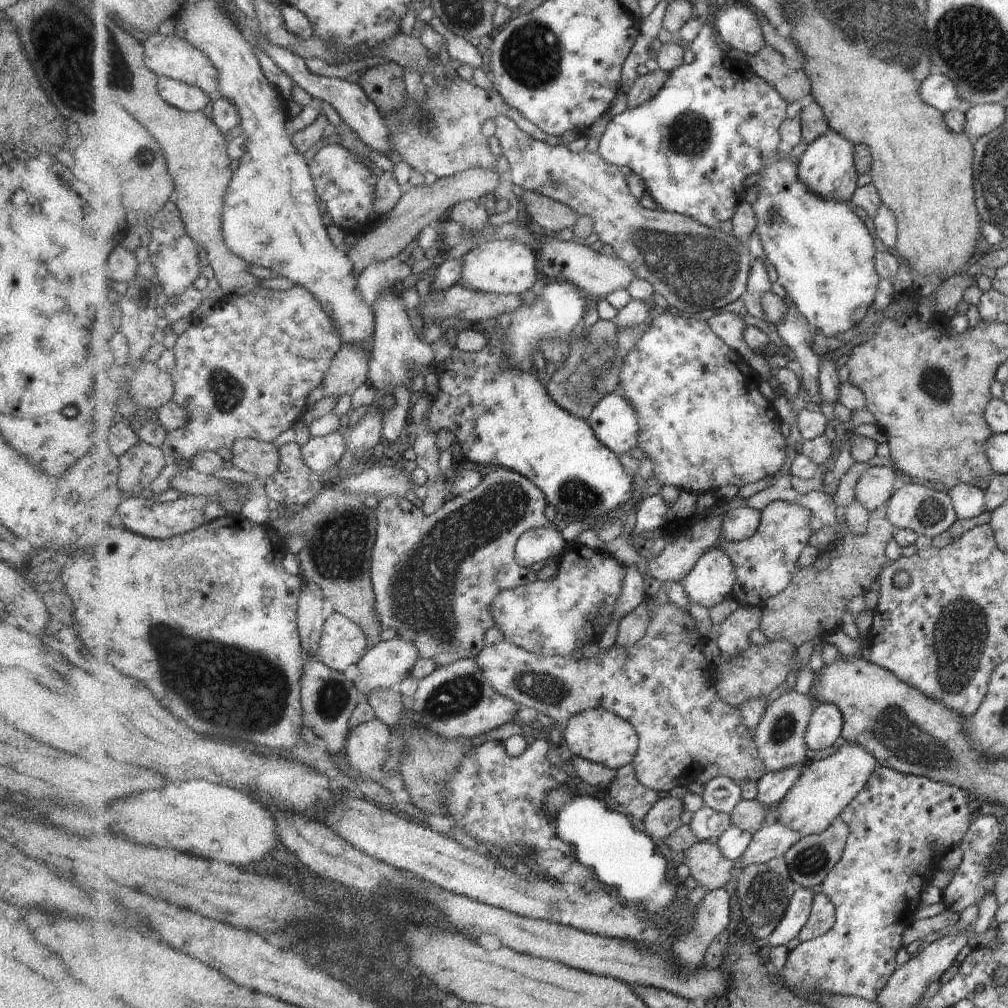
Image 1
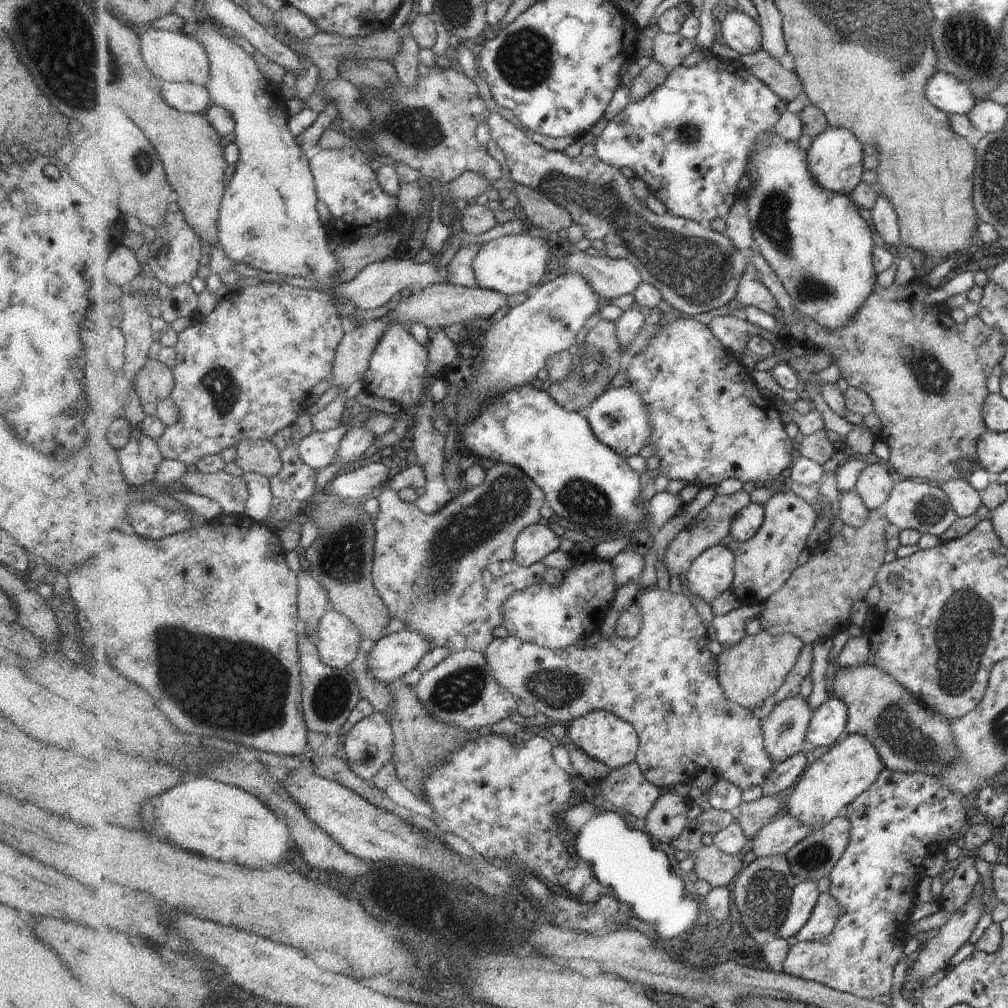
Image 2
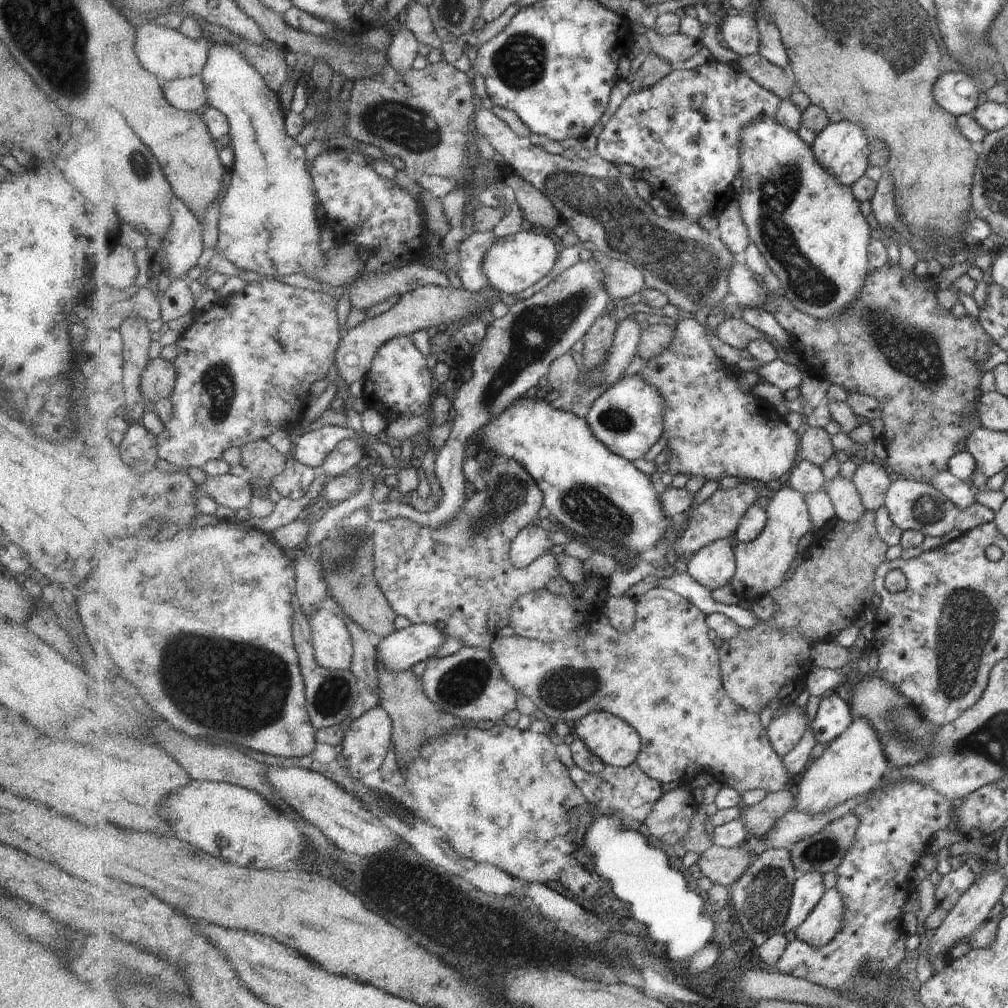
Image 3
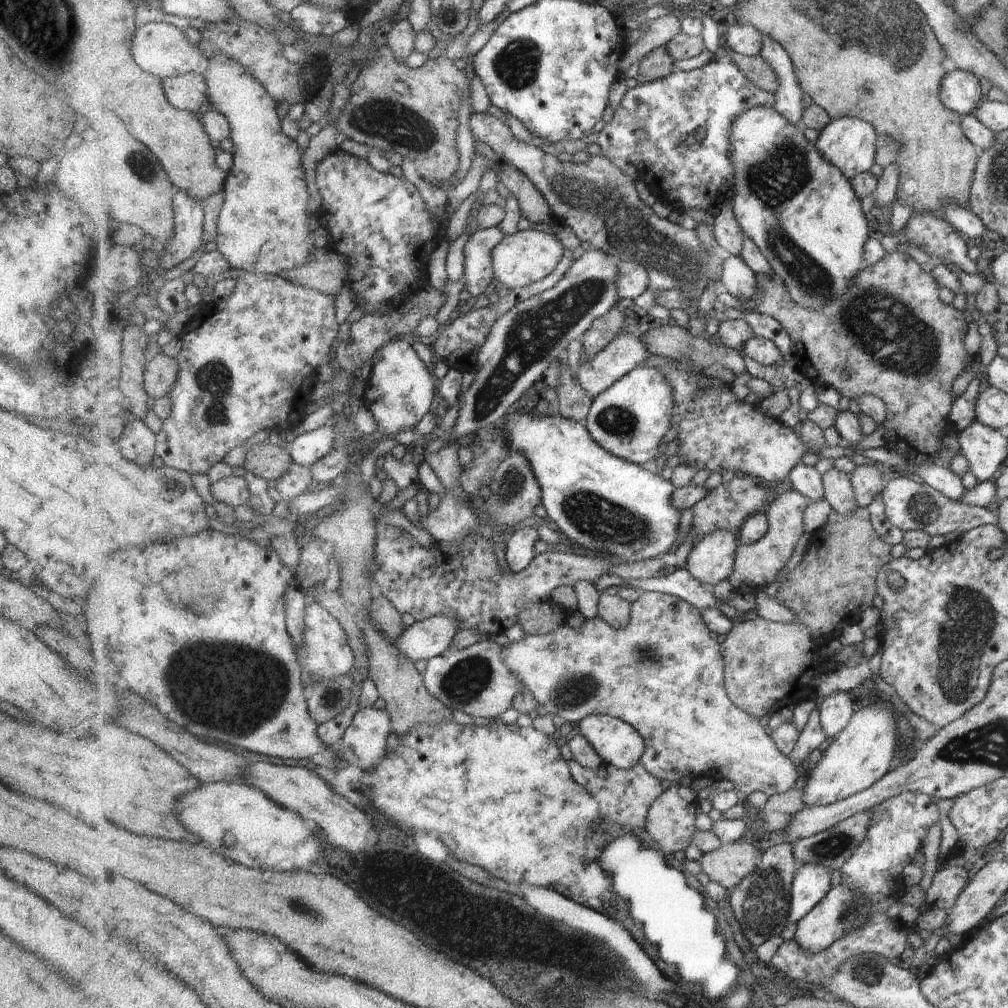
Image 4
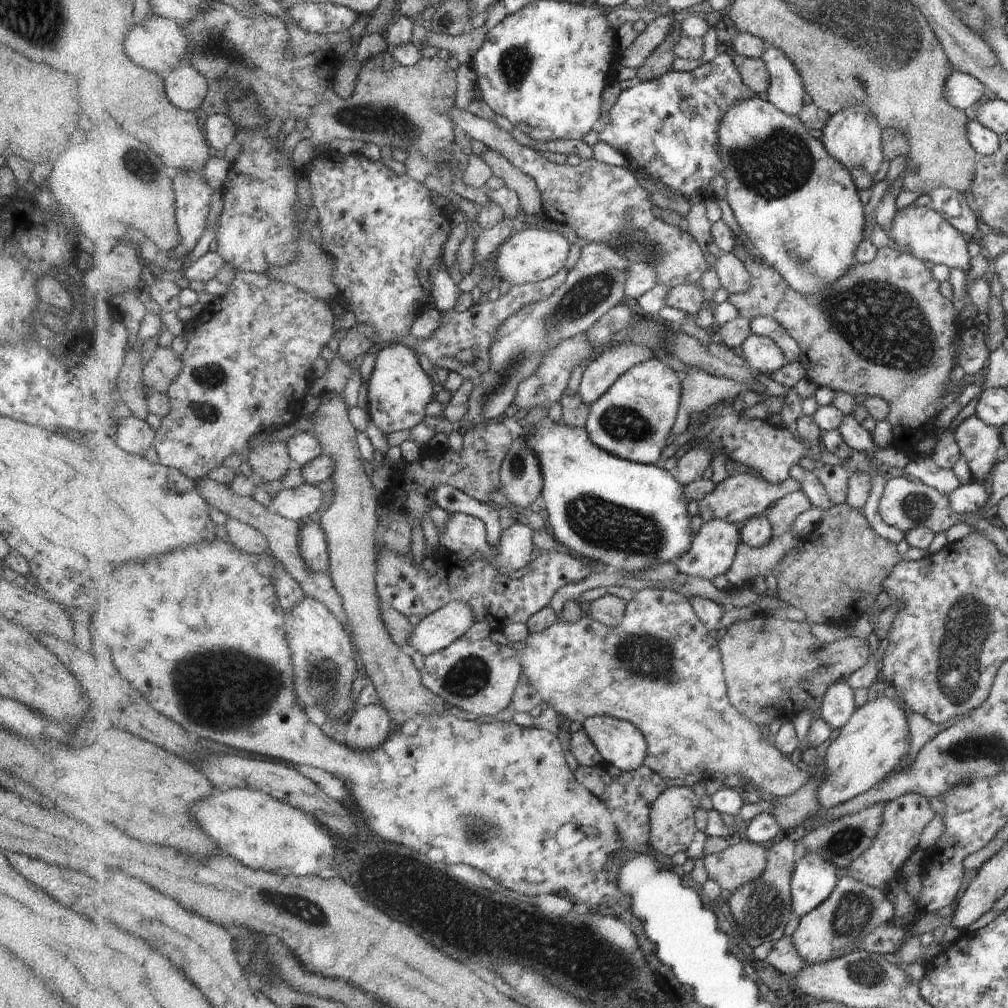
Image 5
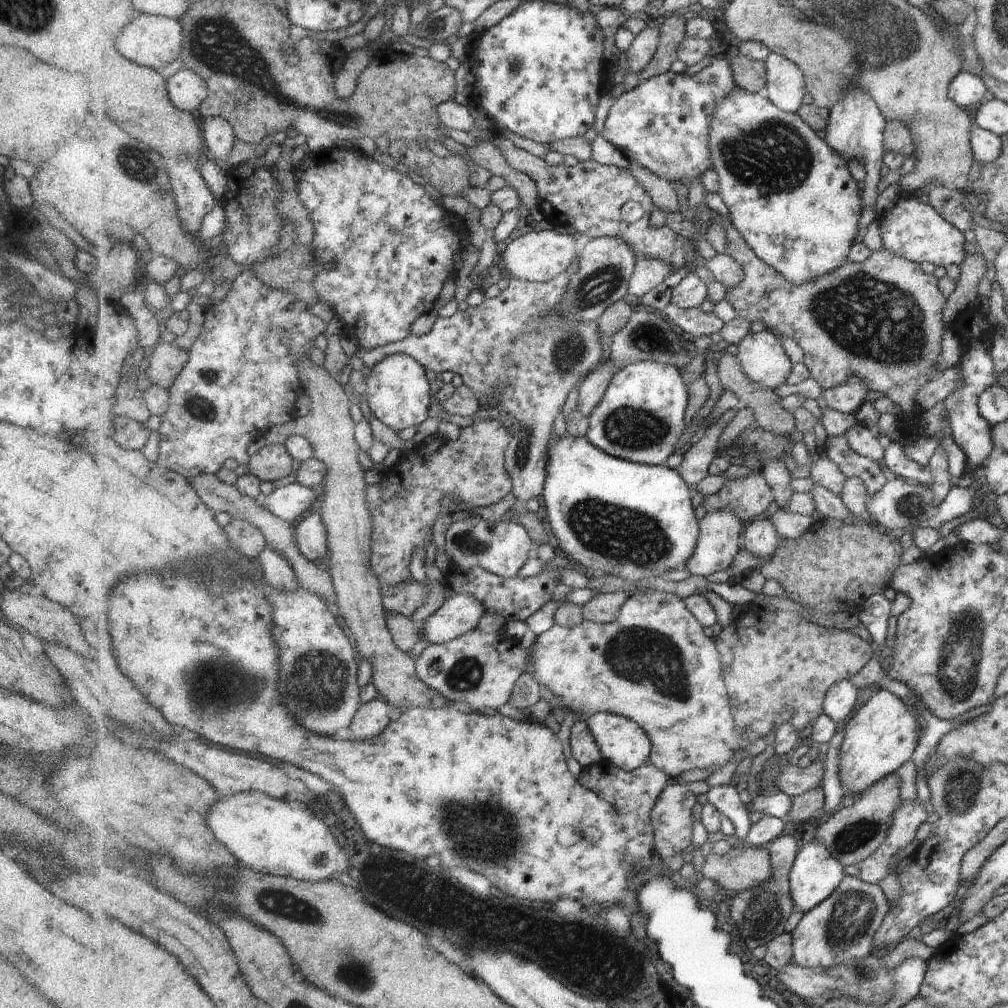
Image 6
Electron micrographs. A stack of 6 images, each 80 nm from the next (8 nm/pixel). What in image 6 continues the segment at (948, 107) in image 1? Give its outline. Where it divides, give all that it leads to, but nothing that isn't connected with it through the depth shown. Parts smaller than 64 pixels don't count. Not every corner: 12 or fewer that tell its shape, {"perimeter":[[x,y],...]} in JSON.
{"perimeter":[[959,71],[949,86],[961,108],[983,102],[983,81]]}

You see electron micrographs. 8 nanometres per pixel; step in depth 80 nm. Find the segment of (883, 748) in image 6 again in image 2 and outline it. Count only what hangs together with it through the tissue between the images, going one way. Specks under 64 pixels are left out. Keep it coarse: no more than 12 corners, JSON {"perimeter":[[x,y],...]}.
{"perimeter":[[846,734],[811,760],[784,811],[821,830],[885,768]]}

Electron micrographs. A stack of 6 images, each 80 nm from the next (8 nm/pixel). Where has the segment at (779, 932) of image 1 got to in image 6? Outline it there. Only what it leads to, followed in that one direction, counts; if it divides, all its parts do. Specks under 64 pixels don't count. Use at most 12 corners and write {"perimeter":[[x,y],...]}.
{"perimeter":[[816,840],[790,875],[796,910],[805,914],[840,887],[844,864]]}

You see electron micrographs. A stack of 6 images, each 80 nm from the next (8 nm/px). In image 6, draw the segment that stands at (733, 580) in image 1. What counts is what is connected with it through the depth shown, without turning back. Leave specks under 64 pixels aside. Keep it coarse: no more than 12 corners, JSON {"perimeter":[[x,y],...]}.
{"perimeter":[[729,509],[700,520],[697,552],[682,568],[727,570],[747,524]]}

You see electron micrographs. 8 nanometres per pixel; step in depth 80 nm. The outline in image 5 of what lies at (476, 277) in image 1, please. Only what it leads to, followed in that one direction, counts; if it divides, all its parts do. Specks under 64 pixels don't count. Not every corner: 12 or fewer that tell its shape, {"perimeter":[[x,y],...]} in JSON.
{"perimeter":[[519,230],[497,251],[511,286],[565,266],[572,245],[557,232]]}

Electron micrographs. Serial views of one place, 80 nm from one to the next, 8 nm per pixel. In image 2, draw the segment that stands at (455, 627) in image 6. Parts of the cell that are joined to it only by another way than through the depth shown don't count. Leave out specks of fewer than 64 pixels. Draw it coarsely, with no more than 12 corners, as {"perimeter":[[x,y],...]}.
{"perimeter":[[403,630],[378,640],[367,664],[391,687],[417,669],[433,646]]}

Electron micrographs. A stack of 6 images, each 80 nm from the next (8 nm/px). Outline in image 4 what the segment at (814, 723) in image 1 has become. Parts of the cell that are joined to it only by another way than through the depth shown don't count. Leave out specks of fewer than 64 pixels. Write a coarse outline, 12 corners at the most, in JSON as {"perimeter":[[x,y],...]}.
{"perimeter":[[845,691],[825,697],[820,725],[827,742],[849,726],[857,709]]}

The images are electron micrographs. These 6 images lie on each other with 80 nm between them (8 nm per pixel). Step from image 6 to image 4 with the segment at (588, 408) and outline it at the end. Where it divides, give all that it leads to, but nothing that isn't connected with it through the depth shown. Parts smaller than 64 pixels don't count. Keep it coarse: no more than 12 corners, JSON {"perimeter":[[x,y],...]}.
{"perimeter":[[621,331],[580,366],[595,398],[650,355],[641,337]]}

